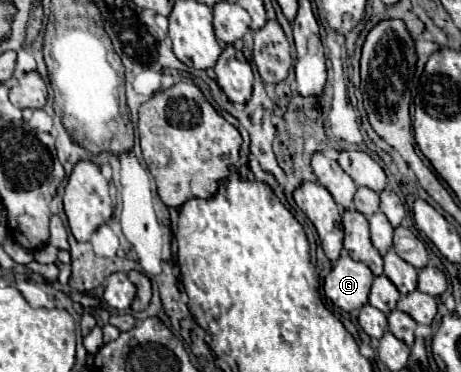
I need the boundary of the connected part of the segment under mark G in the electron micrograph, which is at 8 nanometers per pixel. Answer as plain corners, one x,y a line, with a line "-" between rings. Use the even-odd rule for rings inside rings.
347,253
339,257
331,273
325,277
325,295
343,311
361,309
367,303
373,273
367,265
353,261

